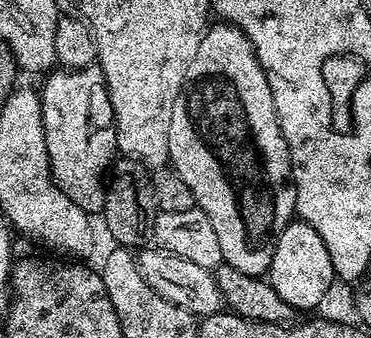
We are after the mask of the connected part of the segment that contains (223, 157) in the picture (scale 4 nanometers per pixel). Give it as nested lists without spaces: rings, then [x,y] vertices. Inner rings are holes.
[[[228,23],[217,24],[205,30],[205,38],[199,43],[199,51],[189,68],[189,76],[185,79],[183,91],[177,97],[177,102],[173,104],[171,123],[167,127],[168,164],[179,175],[179,179],[183,179],[183,183],[187,183],[187,187],[191,187],[196,208],[202,209],[207,215],[207,219],[211,219],[211,227],[219,239],[219,248],[223,250],[224,264],[235,267],[238,271],[243,271],[243,275],[265,277],[271,267],[271,259],[275,255],[279,235],[283,235],[283,231],[289,226],[289,222],[294,220],[297,212],[297,196],[293,186],[293,168],[289,162],[289,144],[287,139],[283,139],[283,131],[279,127],[279,119],[275,111],[275,99],[271,95],[267,75],[247,39],[247,35],[243,35],[243,31],[239,31],[234,25]]]

